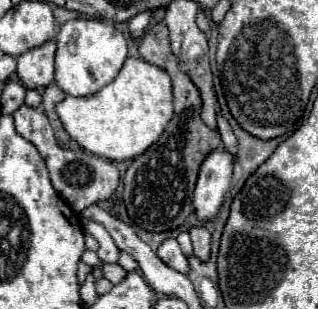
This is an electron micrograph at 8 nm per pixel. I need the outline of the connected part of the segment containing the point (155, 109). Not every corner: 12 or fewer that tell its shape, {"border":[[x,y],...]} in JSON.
{"border":[[127,58],[111,84],[57,104],[83,150],[115,162],[157,142],[171,82]]}

